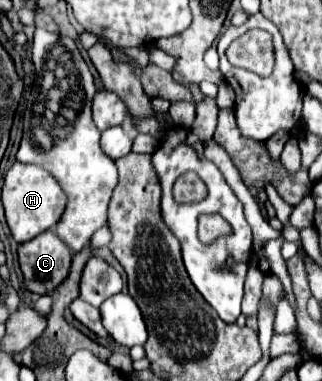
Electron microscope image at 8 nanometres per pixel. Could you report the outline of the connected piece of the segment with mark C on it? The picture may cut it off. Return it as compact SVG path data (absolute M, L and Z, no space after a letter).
M51 229L21 243L19 265L25 277L25 287L37 295L51 295L67 277L71 257L71 249Z

